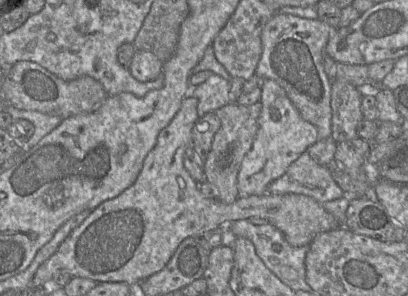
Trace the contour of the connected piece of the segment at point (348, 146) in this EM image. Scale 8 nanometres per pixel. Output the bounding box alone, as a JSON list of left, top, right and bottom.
[327,137,381,201]

